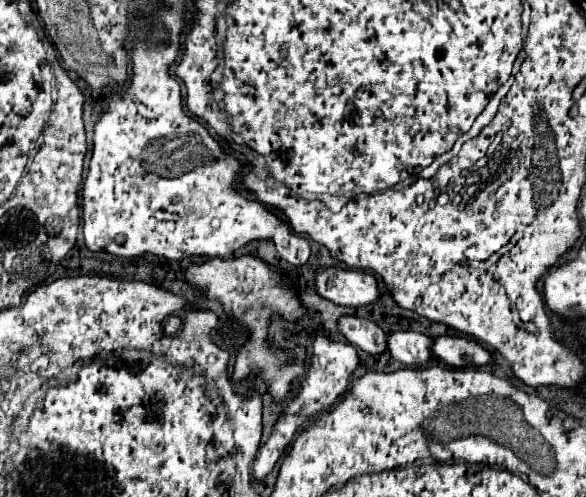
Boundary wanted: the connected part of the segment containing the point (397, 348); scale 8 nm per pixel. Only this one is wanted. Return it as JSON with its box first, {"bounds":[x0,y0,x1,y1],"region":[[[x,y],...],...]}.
{"bounds":[387,331,435,367],"region":[[[399,331],[389,335],[387,341],[393,359],[401,361],[405,367],[421,367],[429,363],[429,359],[433,357],[431,347],[435,339],[429,335],[415,333],[415,331]]]}

